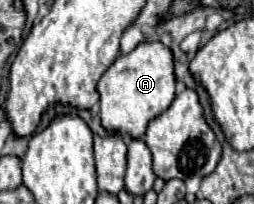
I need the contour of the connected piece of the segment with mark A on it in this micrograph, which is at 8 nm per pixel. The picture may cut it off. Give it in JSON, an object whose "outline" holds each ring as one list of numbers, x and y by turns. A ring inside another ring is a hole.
{"outline":[[142,41,136,49,120,55,102,75,98,83,100,91,100,117,108,131,118,131,120,135,142,137,146,125,164,113,176,95,174,77,174,55,170,47,160,41]]}

